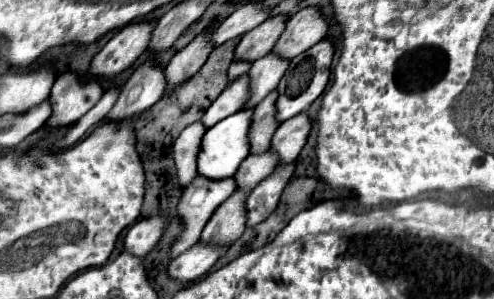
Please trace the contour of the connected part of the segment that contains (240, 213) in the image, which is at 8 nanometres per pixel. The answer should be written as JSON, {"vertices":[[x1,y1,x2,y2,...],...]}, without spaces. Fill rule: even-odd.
{"vertices":[[235,191,231,199,225,199,221,207,215,209,215,215,211,215,201,239,223,243,239,239,245,231,243,219,247,217,247,207,243,207,243,203,247,203,247,195,243,195,243,191]]}

